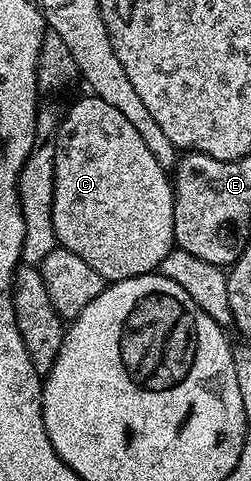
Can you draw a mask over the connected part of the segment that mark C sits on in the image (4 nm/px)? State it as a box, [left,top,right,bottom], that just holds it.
[52,94,174,282]

